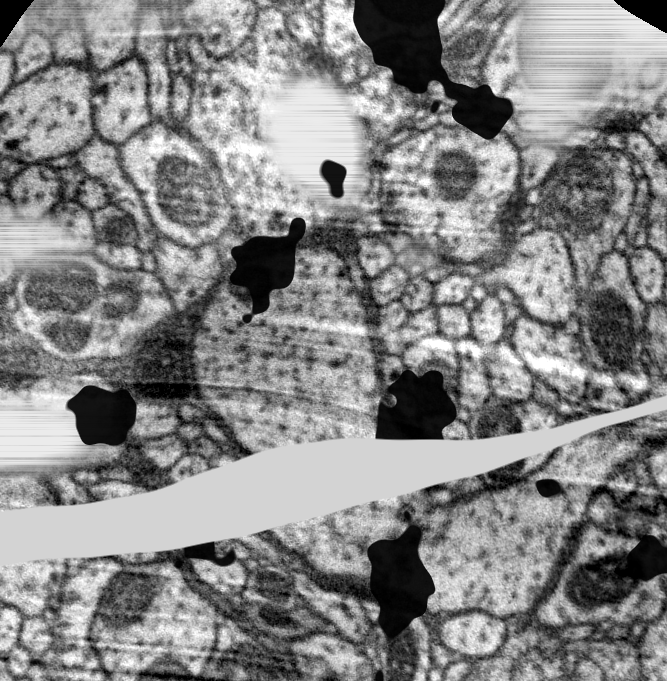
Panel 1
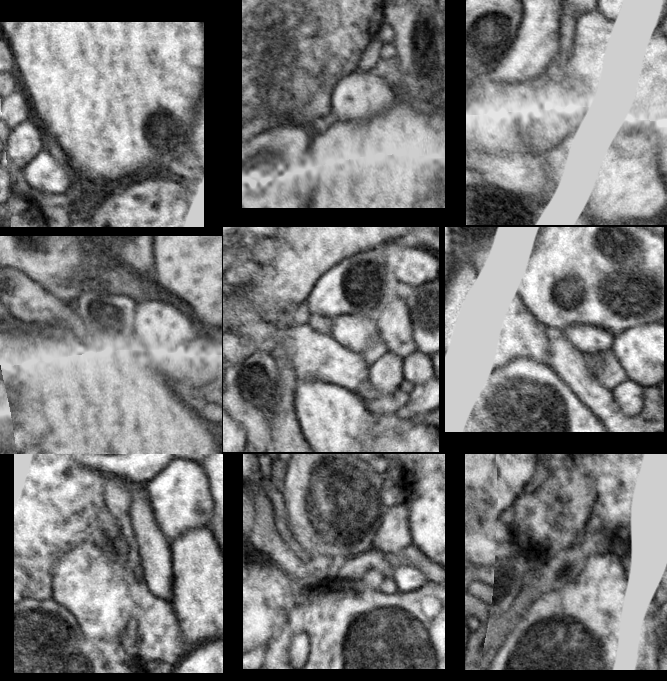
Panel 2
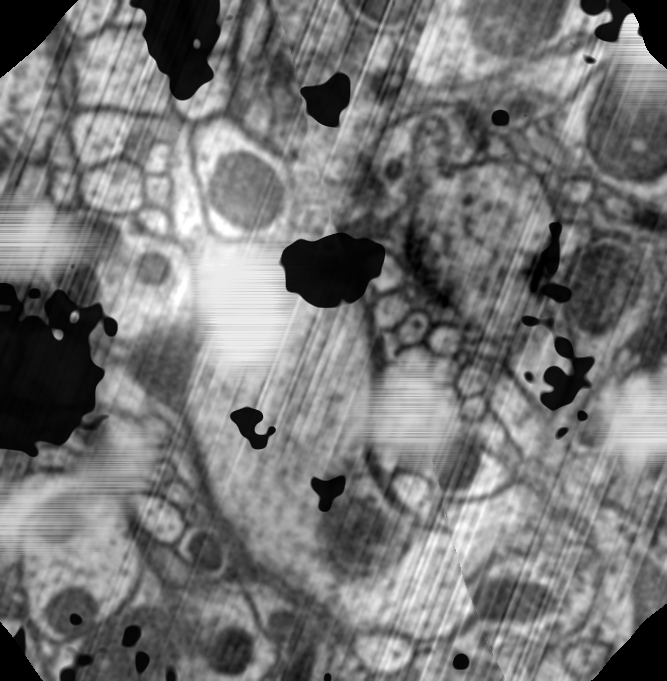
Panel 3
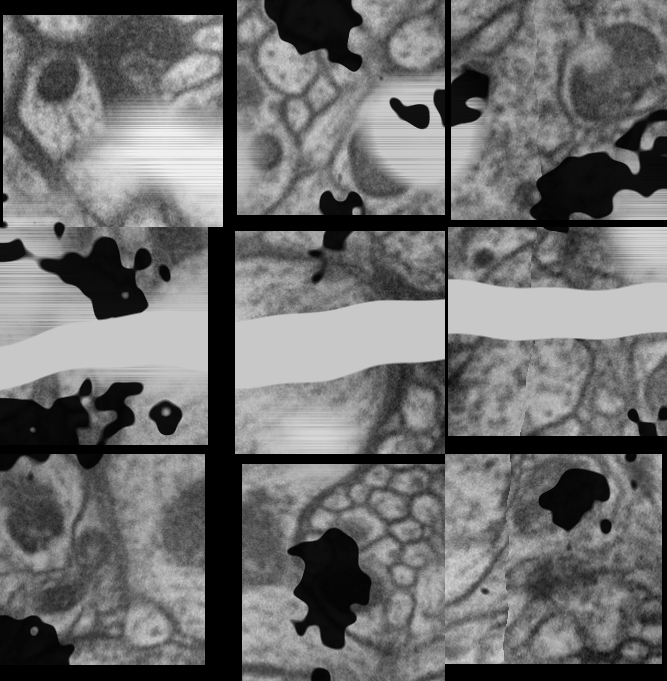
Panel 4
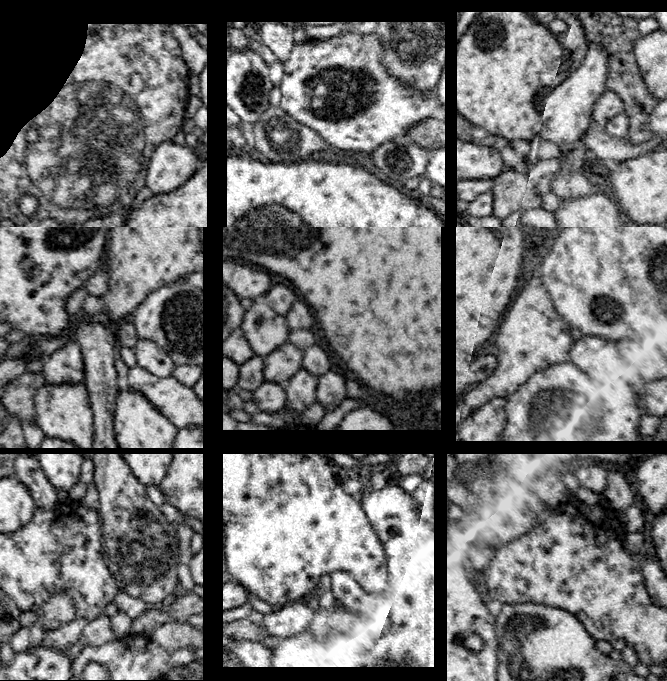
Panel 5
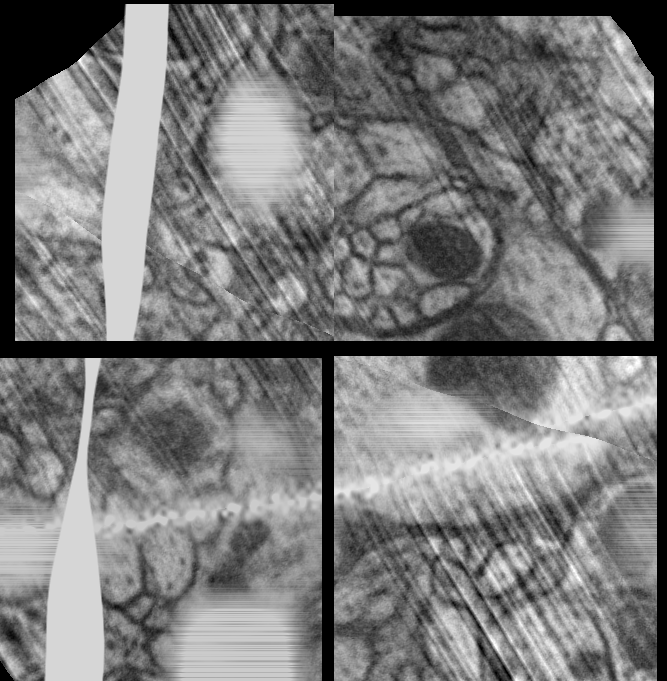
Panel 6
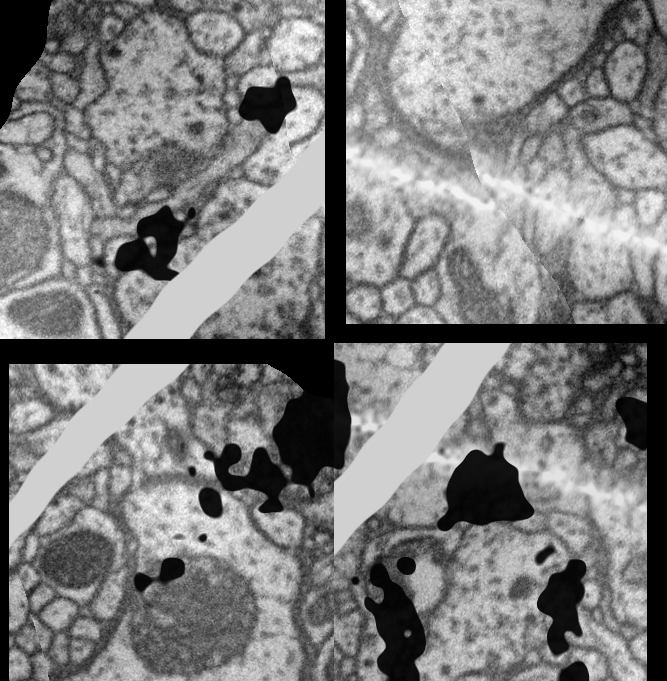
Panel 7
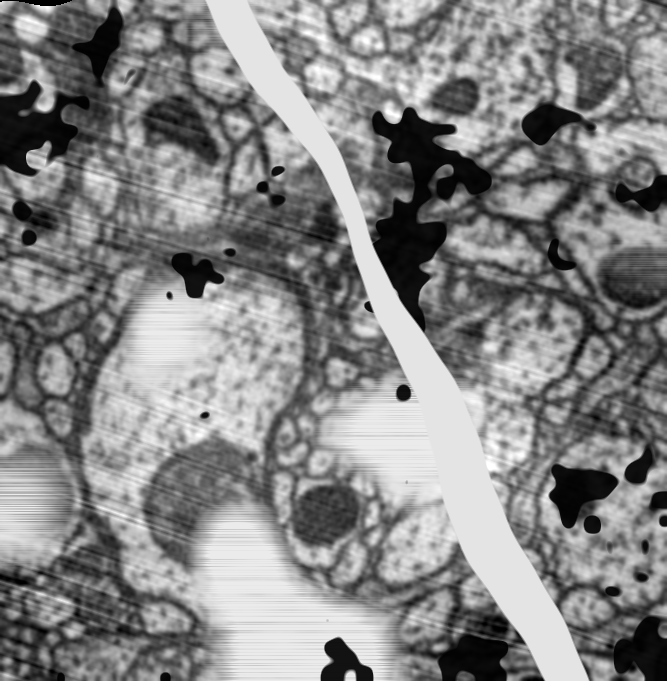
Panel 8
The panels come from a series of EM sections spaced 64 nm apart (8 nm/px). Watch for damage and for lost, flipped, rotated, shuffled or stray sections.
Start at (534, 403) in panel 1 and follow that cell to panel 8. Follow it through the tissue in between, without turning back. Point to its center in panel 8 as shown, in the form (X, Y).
(327, 515)

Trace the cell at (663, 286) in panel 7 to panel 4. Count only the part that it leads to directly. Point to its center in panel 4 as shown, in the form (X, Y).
(34, 185)

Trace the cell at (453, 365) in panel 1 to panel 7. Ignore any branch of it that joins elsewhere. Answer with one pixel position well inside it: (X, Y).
(57, 614)

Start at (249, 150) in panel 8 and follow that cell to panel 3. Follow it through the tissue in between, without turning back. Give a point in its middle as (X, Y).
(188, 208)

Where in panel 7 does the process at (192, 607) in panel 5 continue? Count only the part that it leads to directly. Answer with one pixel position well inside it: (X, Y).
(77, 165)

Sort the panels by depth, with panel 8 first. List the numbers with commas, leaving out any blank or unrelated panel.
8, 7, 6, 5, 4, 3, 2, 1

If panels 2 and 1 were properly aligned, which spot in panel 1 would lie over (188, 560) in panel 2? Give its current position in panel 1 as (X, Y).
(118, 40)

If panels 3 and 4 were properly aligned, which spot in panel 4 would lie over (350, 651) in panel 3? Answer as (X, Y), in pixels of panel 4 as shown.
(125, 605)

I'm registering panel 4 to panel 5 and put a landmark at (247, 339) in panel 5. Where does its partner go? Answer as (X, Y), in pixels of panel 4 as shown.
(373, 541)

